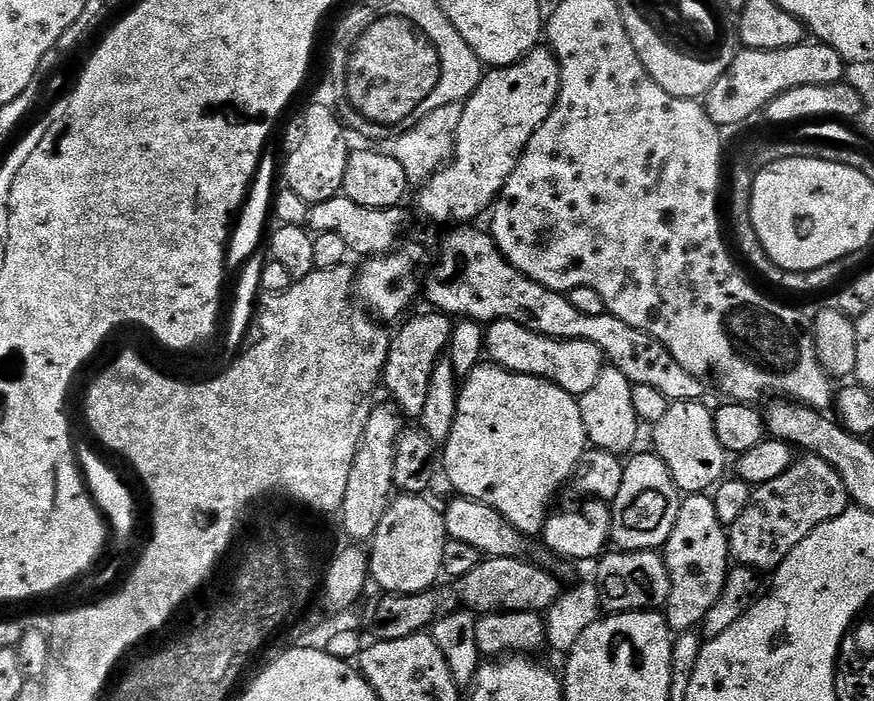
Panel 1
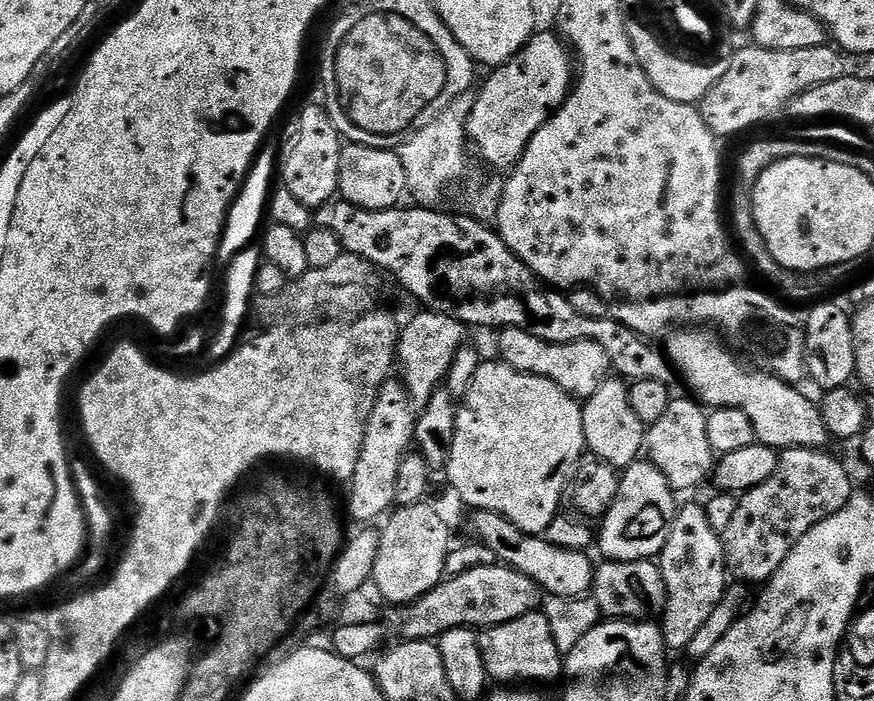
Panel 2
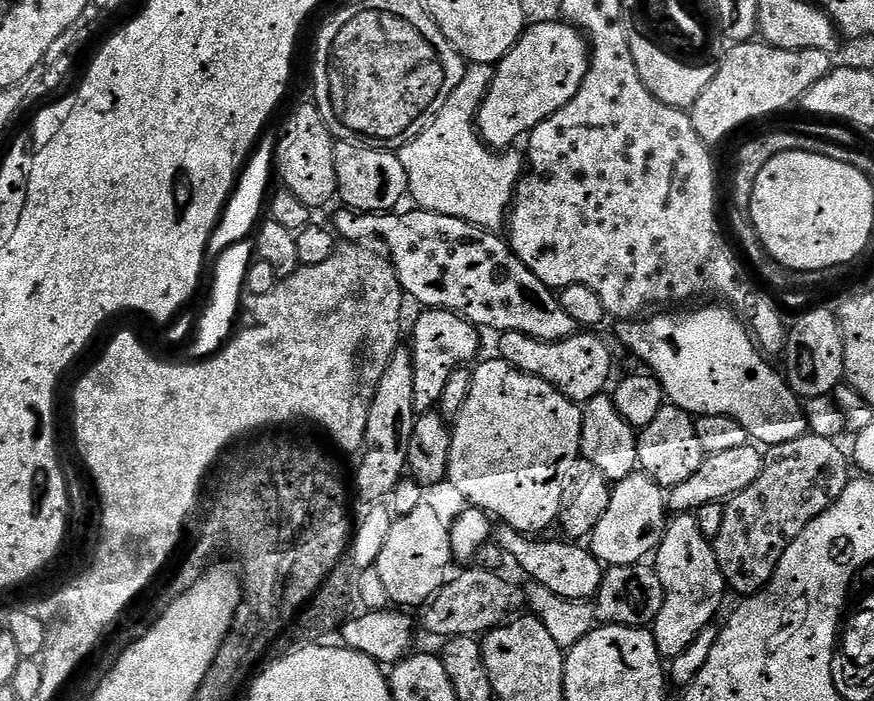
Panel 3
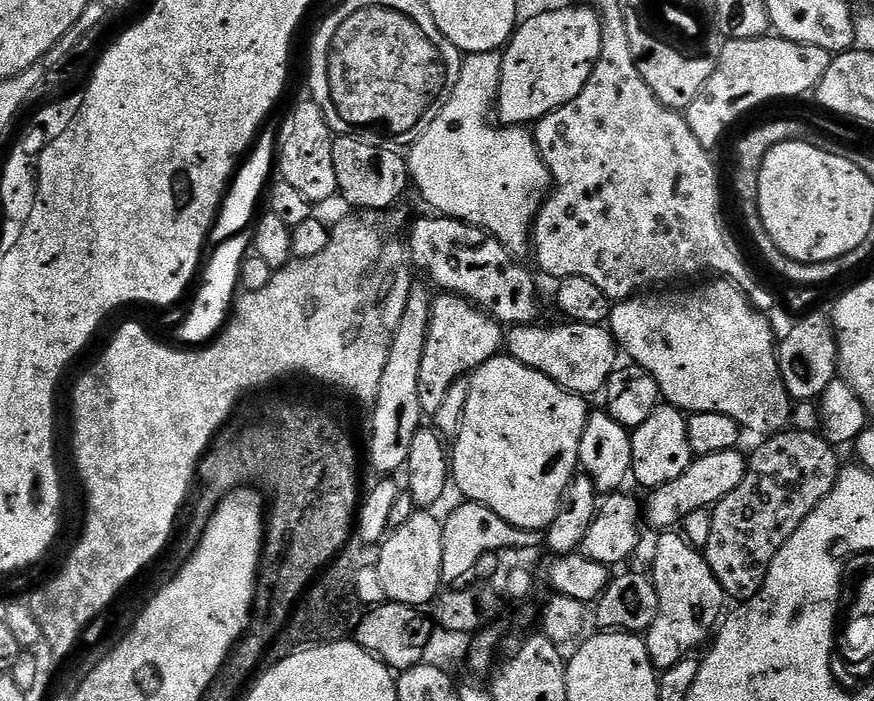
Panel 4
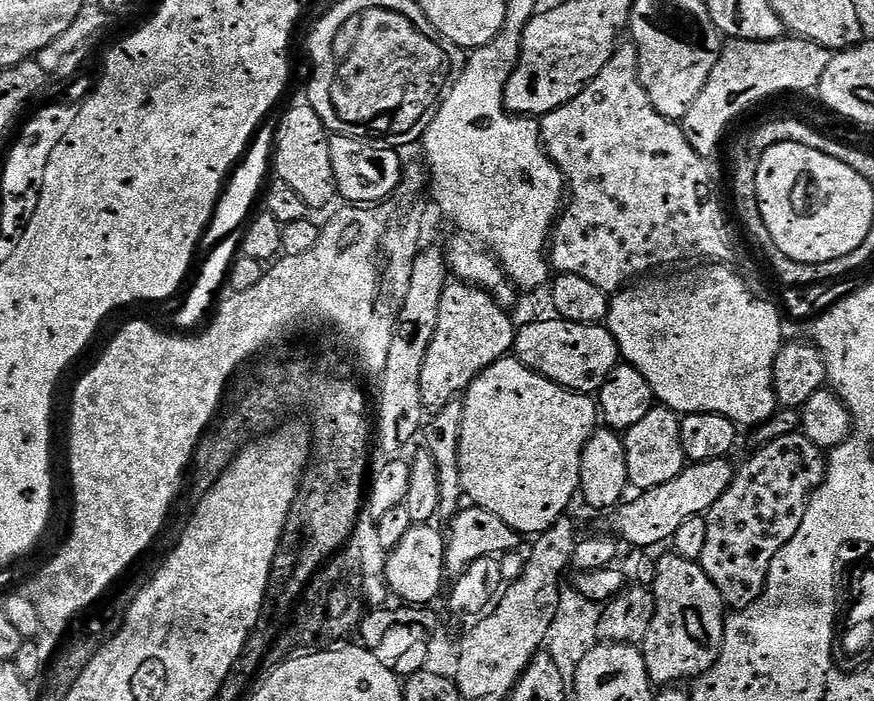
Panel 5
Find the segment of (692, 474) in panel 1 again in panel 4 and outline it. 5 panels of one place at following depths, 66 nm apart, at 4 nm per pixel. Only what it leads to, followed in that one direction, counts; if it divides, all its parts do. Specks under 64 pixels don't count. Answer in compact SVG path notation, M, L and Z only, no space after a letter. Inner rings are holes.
M662 402L642 422L642 426L631 429L632 433L632 475L645 490L661 488L674 478L686 474L686 470L693 462L690 434L688 433L688 416L672 404Z

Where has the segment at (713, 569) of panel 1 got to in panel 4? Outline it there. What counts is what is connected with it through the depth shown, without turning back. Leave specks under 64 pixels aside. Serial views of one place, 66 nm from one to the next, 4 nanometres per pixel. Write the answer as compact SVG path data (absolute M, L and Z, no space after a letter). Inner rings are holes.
M668 530L661 536L664 537L656 544L650 571L652 585L658 594L658 618L654 618L646 633L648 653L658 670L687 660L700 647L703 649L709 643L726 605L722 586L718 578L714 578L703 551L692 545L679 531Z

